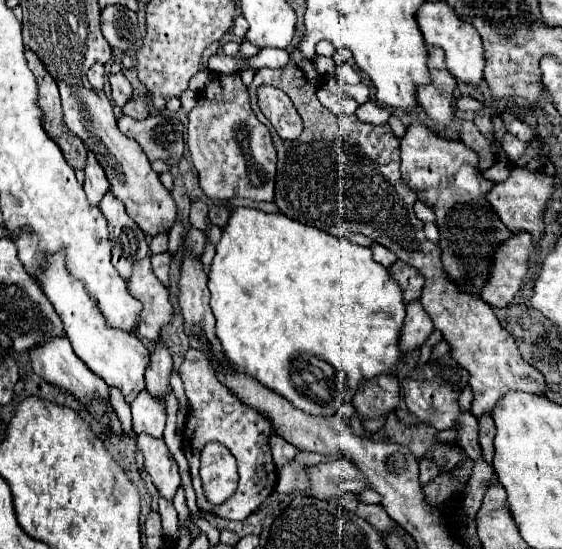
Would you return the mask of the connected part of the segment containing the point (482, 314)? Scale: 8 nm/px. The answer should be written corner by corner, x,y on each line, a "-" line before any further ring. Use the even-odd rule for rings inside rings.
293,46
287,66
257,70
248,87
251,108
258,120
269,128
277,148
275,204
279,212
341,238
347,234
369,236
423,274
425,286
419,302
451,346
453,358
471,374
469,386
475,394
471,412
475,416
491,412
497,400
509,390
543,394
545,378
521,358
515,340
501,326
491,306
485,304
479,294
469,294
445,278
441,248
425,238
423,222
413,212
417,194
399,176
399,138
389,124
369,124
361,122
357,116
341,118
325,110
321,102
317,102
317,90
323,82
325,78
317,72
315,62
-
263,84
281,88
301,114
305,126
297,140
279,138
261,112
257,105
257,86

